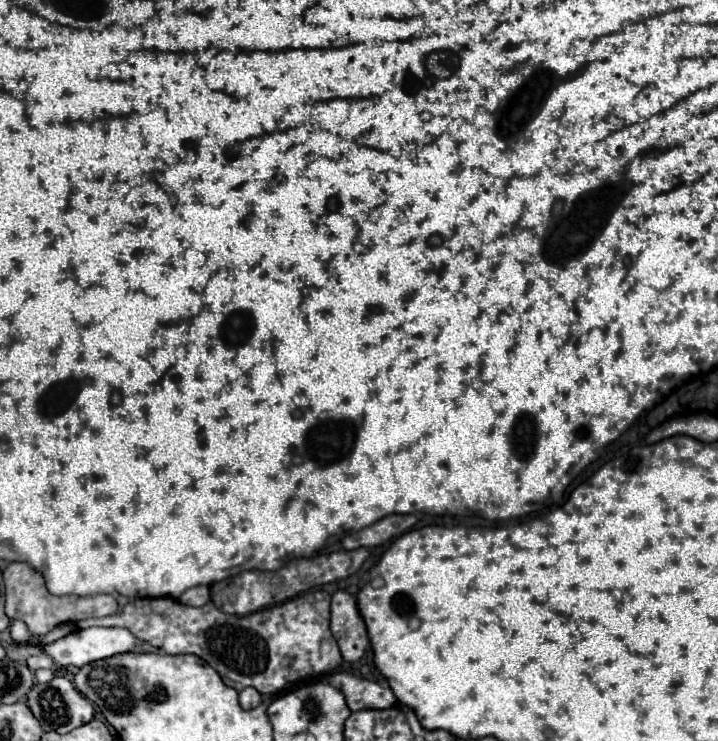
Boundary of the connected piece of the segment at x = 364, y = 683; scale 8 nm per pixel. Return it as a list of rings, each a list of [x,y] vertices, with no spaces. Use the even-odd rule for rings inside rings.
[[[336,672],[328,676],[328,682],[346,696],[346,702],[352,710],[392,708],[398,702],[390,688],[384,688],[378,682],[366,678],[356,678],[348,672]]]

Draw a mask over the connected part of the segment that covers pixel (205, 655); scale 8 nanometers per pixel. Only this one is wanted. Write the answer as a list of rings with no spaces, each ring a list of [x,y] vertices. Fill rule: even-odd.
[[[326,590],[306,592],[280,606],[270,606],[250,616],[224,614],[212,602],[200,608],[192,608],[180,604],[174,598],[134,598],[124,606],[120,616],[100,618],[98,626],[128,628],[138,640],[148,642],[166,654],[196,654],[206,660],[236,692],[252,686],[260,694],[278,694],[290,682],[298,682],[304,676],[326,674],[328,670],[334,670],[342,664],[340,648],[330,632],[330,594]]]

